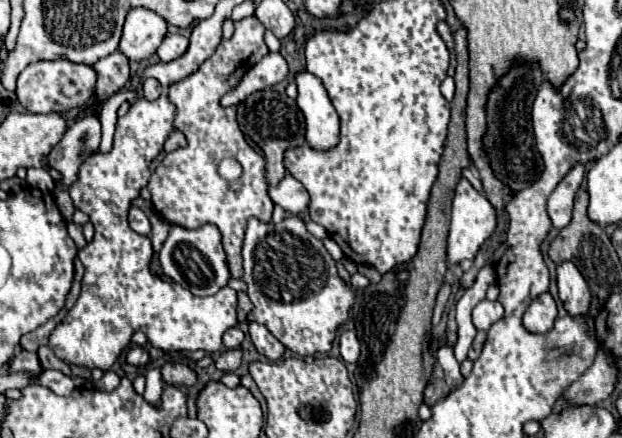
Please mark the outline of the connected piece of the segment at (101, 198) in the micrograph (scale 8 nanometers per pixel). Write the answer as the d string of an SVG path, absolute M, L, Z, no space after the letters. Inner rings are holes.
M165 94L153 102L137 100L131 110L117 120L113 148L107 154L99 150L89 154L79 166L77 182L69 186L75 208L89 216L95 236L93 242L79 252L85 266L81 294L49 336L49 348L67 364L89 370L109 370L137 330L147 336L151 346L165 352L217 352L223 348L223 332L237 326L235 290L225 286L215 296L199 298L179 284L163 282L149 272L149 258L153 256L151 240L129 228L129 208L151 176L145 154L159 154L163 150L163 142L173 130L173 118L175 106Z

